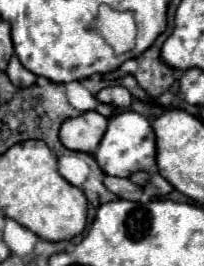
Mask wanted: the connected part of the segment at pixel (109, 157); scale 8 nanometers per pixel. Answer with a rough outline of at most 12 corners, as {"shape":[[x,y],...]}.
{"shape":[[133,110],[109,118],[95,160],[109,176],[155,166],[155,134]]}

